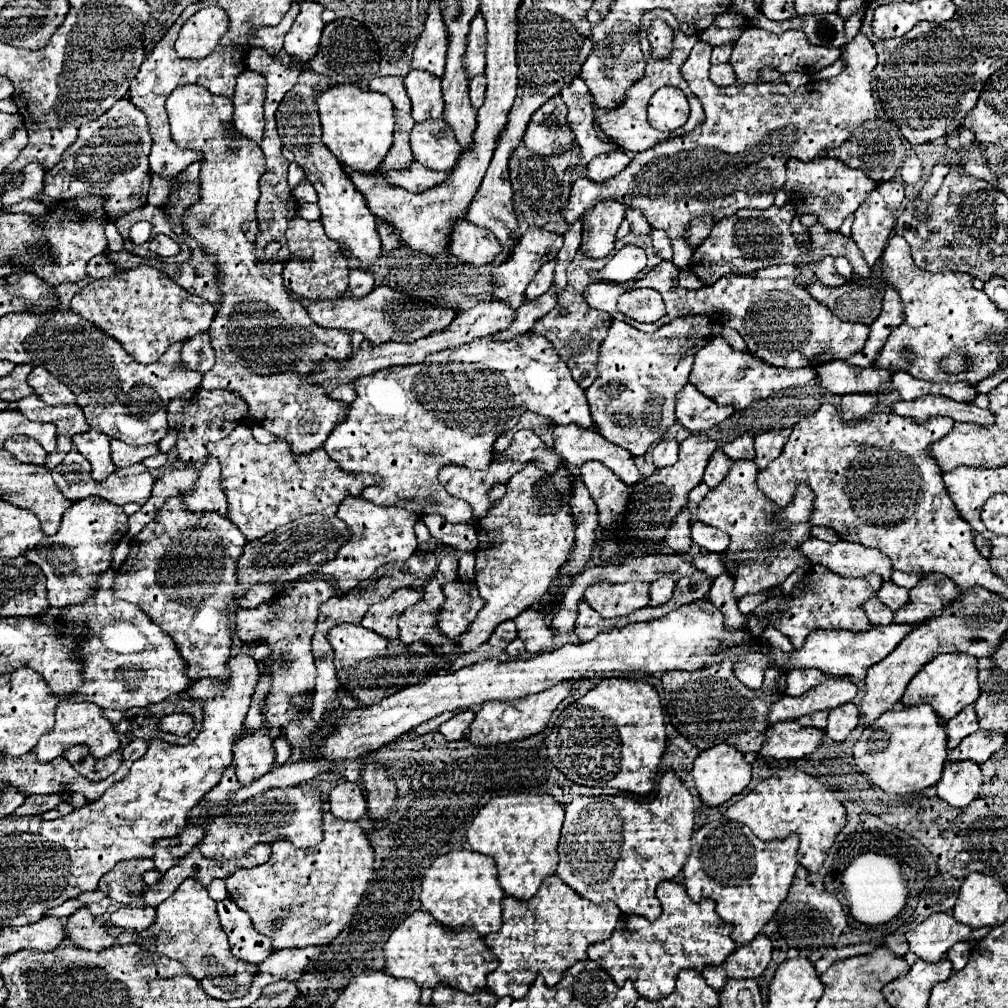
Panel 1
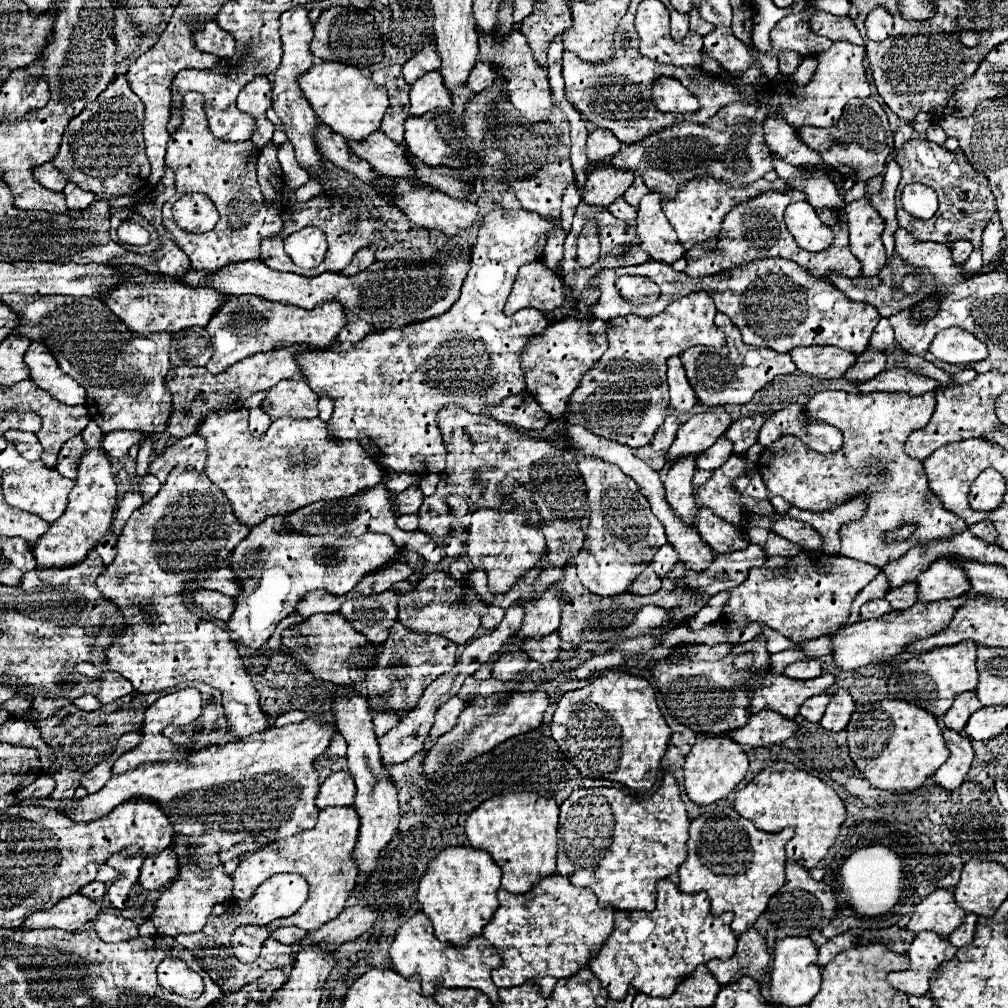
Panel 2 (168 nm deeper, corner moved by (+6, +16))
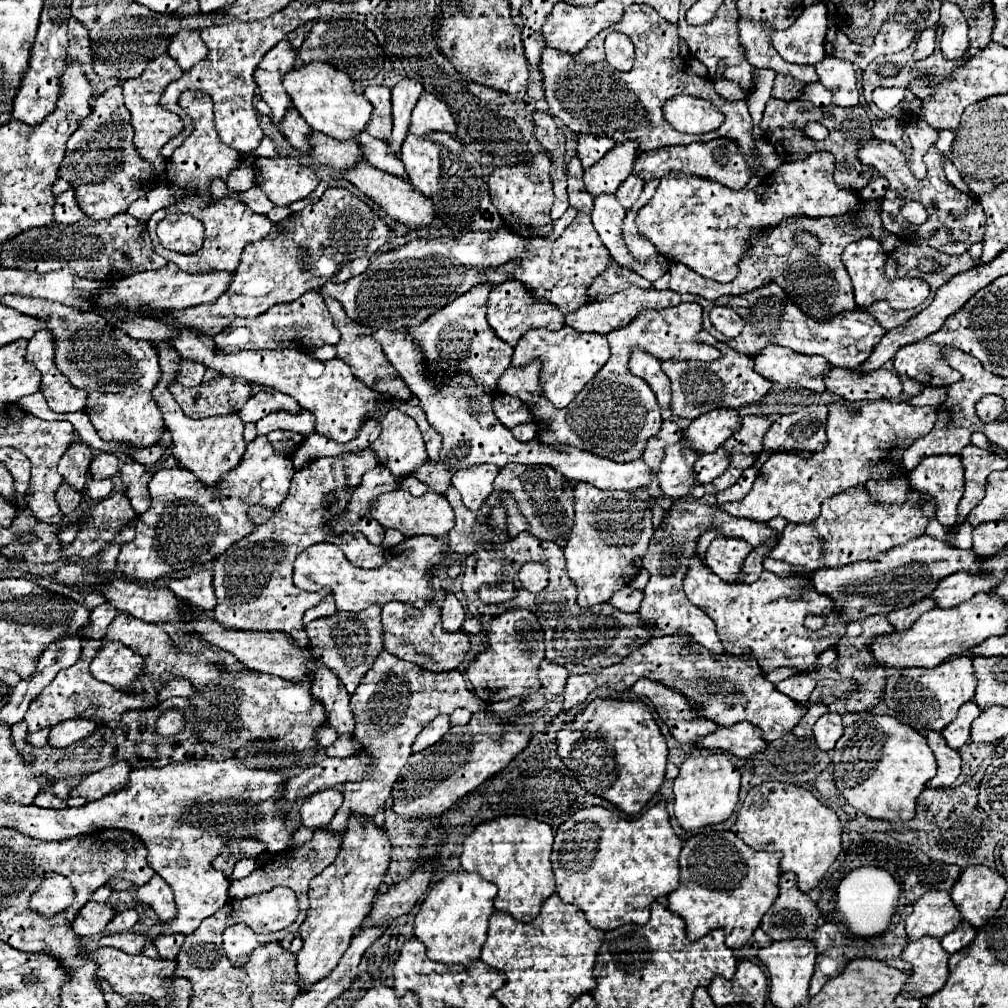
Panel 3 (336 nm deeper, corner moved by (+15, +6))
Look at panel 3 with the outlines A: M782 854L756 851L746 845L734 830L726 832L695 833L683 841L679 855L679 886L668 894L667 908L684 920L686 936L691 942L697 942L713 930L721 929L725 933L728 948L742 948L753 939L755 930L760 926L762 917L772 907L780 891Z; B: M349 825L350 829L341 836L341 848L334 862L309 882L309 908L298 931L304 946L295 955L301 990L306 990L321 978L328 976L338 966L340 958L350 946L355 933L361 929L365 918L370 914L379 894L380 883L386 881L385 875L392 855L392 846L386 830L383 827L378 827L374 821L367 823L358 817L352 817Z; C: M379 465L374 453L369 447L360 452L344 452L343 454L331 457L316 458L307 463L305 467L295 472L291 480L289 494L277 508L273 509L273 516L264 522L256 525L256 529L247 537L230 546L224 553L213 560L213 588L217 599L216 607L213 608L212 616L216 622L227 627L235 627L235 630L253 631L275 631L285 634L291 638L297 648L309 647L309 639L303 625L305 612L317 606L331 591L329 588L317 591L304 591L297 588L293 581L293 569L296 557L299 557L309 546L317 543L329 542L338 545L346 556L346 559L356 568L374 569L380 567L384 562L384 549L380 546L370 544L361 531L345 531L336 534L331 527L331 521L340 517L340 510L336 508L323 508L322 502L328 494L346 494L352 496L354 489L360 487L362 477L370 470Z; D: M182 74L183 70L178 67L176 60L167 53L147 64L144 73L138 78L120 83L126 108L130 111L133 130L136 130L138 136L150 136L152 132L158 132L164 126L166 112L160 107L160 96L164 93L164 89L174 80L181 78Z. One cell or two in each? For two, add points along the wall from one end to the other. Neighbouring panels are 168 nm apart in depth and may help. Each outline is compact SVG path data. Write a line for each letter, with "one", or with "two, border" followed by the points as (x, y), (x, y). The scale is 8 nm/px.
A: one
B: one
C: one
D: one

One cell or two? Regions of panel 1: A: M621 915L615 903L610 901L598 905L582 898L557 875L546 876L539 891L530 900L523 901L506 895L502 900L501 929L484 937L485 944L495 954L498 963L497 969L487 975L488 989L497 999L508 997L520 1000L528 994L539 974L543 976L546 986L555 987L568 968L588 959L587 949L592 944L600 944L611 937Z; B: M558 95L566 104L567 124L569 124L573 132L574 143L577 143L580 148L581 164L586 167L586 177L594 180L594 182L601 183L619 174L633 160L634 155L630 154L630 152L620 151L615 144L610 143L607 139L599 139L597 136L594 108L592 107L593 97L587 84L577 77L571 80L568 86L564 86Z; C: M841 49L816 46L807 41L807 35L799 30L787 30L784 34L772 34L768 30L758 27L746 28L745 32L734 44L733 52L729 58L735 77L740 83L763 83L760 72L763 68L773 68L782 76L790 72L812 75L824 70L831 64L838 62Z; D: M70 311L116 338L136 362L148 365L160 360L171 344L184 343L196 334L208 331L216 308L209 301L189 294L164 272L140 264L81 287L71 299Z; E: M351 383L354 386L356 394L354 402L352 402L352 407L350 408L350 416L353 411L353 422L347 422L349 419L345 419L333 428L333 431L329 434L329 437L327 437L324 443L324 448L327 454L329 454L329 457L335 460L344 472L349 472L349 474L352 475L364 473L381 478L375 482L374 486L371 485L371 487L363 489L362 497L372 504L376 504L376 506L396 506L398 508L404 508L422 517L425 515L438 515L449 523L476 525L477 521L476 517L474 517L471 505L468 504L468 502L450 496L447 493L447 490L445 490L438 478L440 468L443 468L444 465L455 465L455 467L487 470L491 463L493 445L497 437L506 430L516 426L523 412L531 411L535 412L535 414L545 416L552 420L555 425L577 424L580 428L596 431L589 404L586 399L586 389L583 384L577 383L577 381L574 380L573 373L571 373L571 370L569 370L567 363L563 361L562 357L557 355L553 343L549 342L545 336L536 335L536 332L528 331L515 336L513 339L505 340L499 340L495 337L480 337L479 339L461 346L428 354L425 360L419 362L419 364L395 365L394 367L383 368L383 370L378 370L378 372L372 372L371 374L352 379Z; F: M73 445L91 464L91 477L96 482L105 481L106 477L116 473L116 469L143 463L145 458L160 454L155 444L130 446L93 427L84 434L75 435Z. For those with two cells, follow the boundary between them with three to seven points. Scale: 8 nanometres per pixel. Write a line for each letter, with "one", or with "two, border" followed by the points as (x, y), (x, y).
A: one
B: two, border (618, 150), (606, 151), (597, 155), (586, 167)
C: one
D: one
E: one
F: two, border (112, 439), (109, 442), (109, 454), (116, 468)

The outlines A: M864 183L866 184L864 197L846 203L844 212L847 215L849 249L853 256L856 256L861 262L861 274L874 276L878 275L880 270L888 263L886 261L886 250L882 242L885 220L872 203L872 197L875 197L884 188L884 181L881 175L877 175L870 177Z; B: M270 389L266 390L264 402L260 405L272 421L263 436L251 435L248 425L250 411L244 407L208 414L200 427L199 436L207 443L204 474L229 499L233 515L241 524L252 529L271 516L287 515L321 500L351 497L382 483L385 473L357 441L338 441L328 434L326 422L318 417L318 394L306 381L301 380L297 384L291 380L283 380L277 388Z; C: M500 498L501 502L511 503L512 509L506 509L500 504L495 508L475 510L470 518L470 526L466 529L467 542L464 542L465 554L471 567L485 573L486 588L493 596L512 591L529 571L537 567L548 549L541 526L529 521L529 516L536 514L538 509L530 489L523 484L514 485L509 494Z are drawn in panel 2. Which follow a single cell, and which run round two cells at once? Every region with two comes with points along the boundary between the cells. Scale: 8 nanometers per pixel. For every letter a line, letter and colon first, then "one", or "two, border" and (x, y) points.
A: one
B: two, border (318, 417), (299, 419), (284, 415), (272, 421)
C: one

